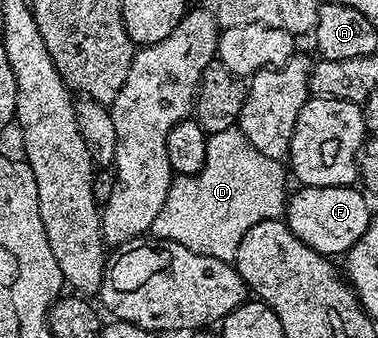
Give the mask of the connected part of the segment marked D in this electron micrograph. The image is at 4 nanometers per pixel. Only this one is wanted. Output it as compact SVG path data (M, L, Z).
M237 126L211 132L206 137L204 166L195 176L182 174L171 179L168 196L152 227L153 235L159 240L176 242L196 254L220 258L227 262L233 261L240 246L240 238L244 238L244 234L248 234L248 230L256 226L256 222L276 220L285 213L288 199L286 176L288 180L283 161L260 154L260 150L256 150L252 142L248 142L248 138Z

